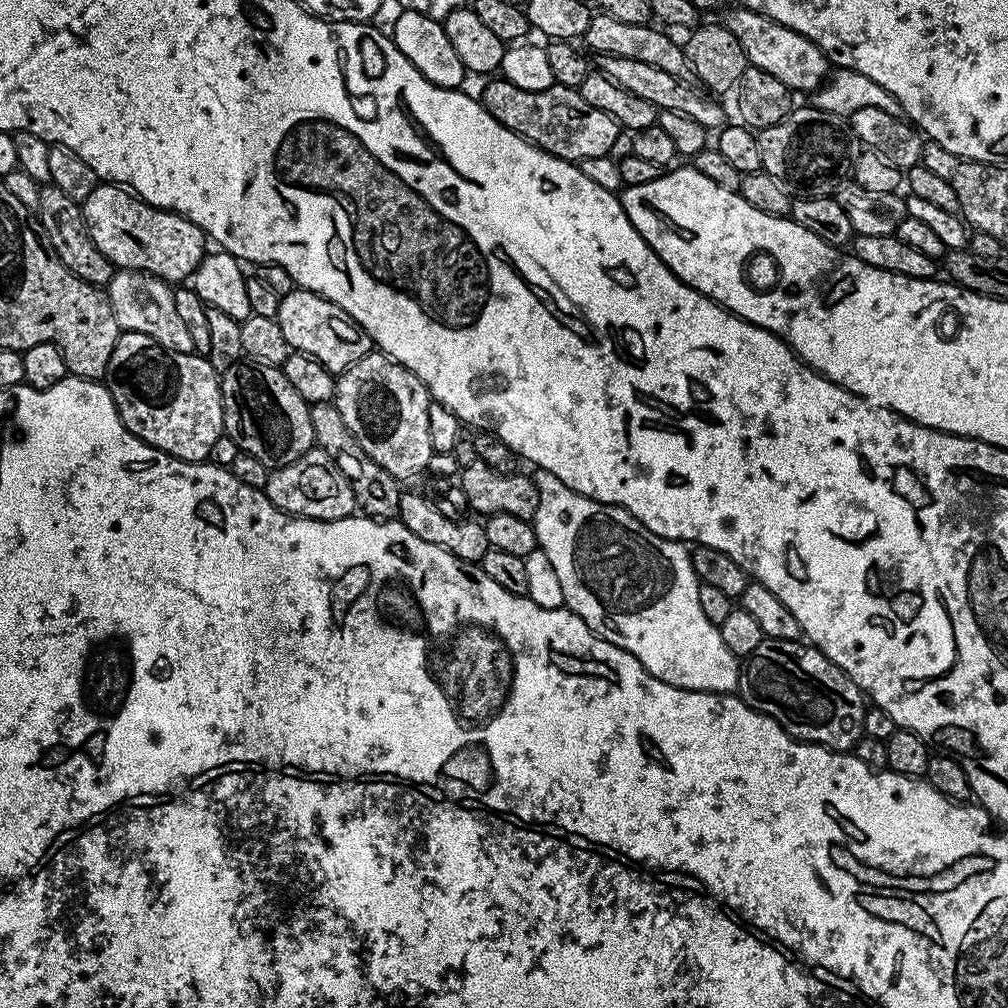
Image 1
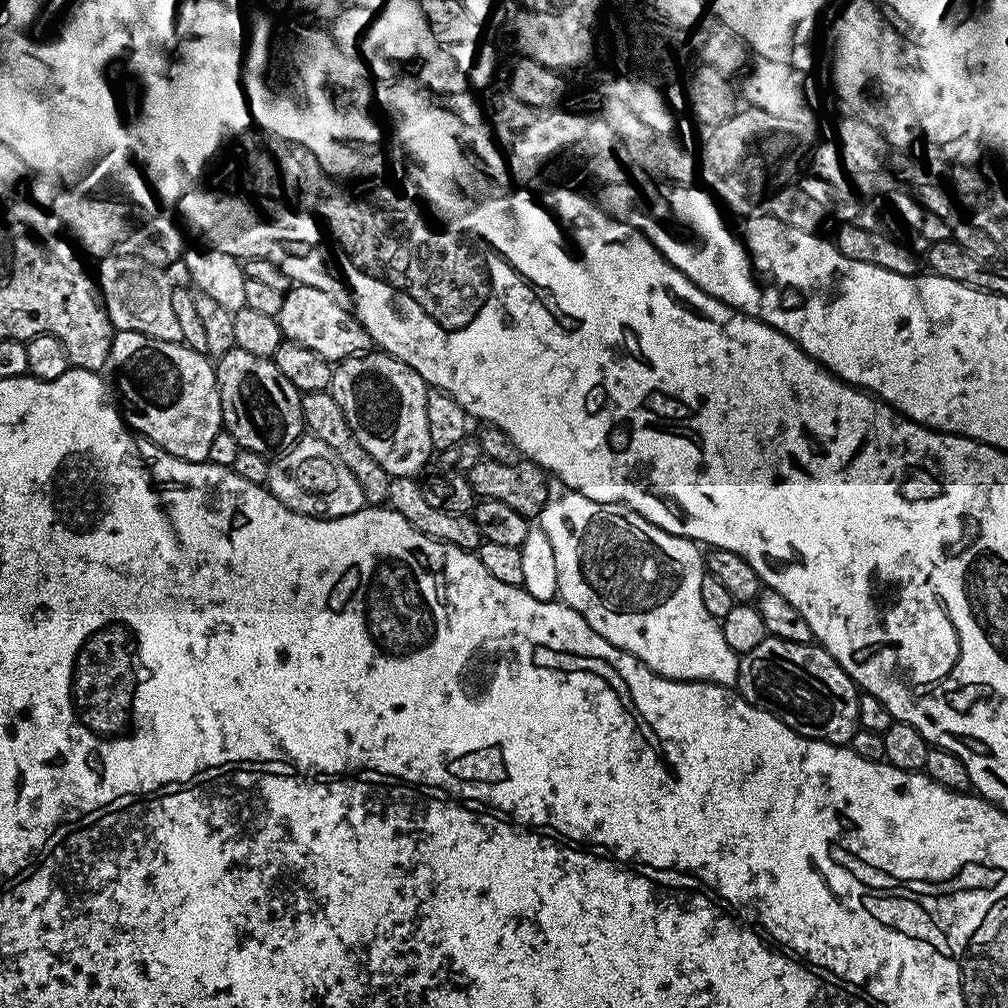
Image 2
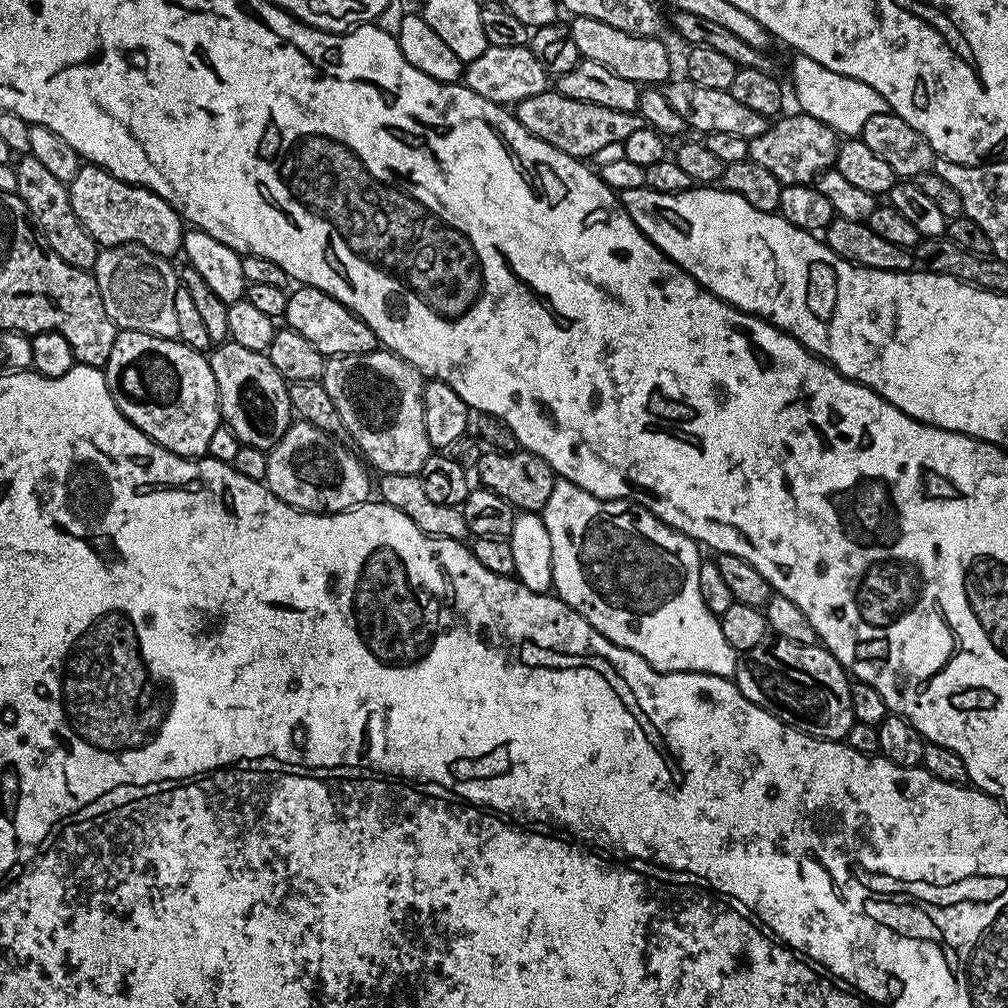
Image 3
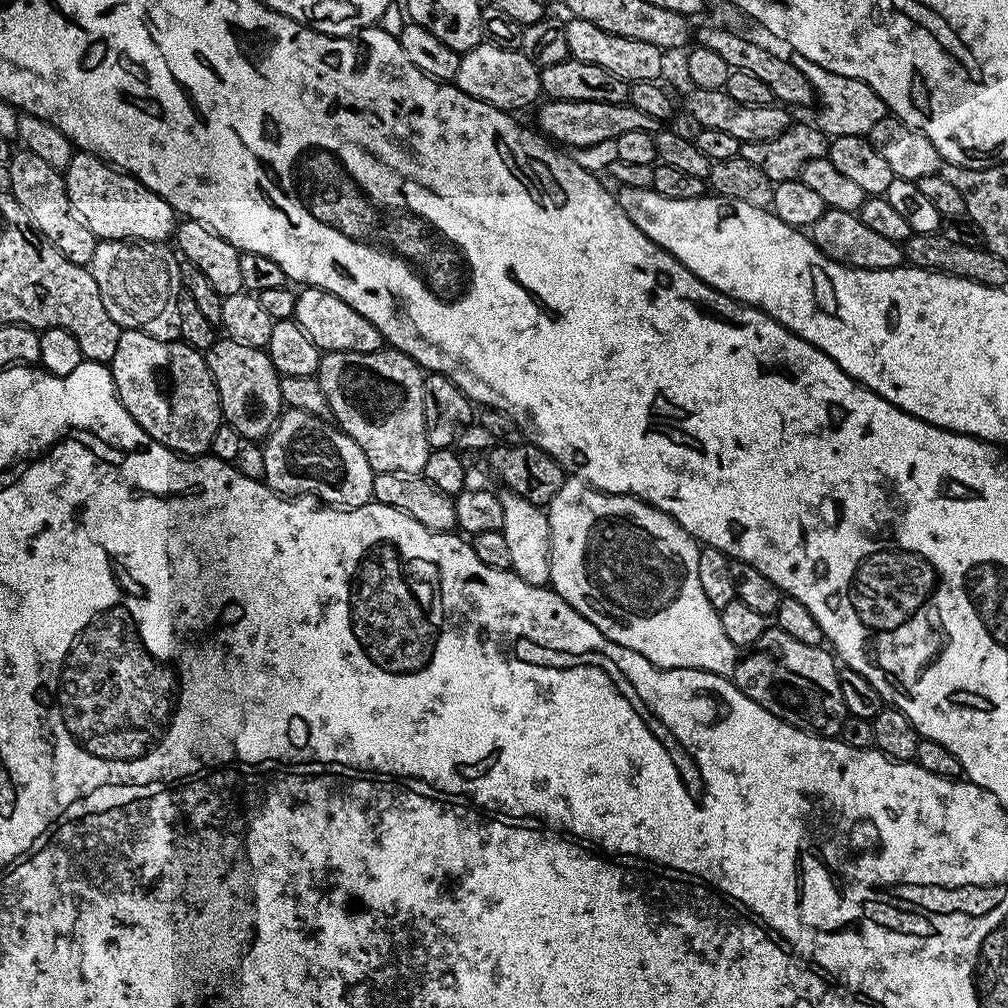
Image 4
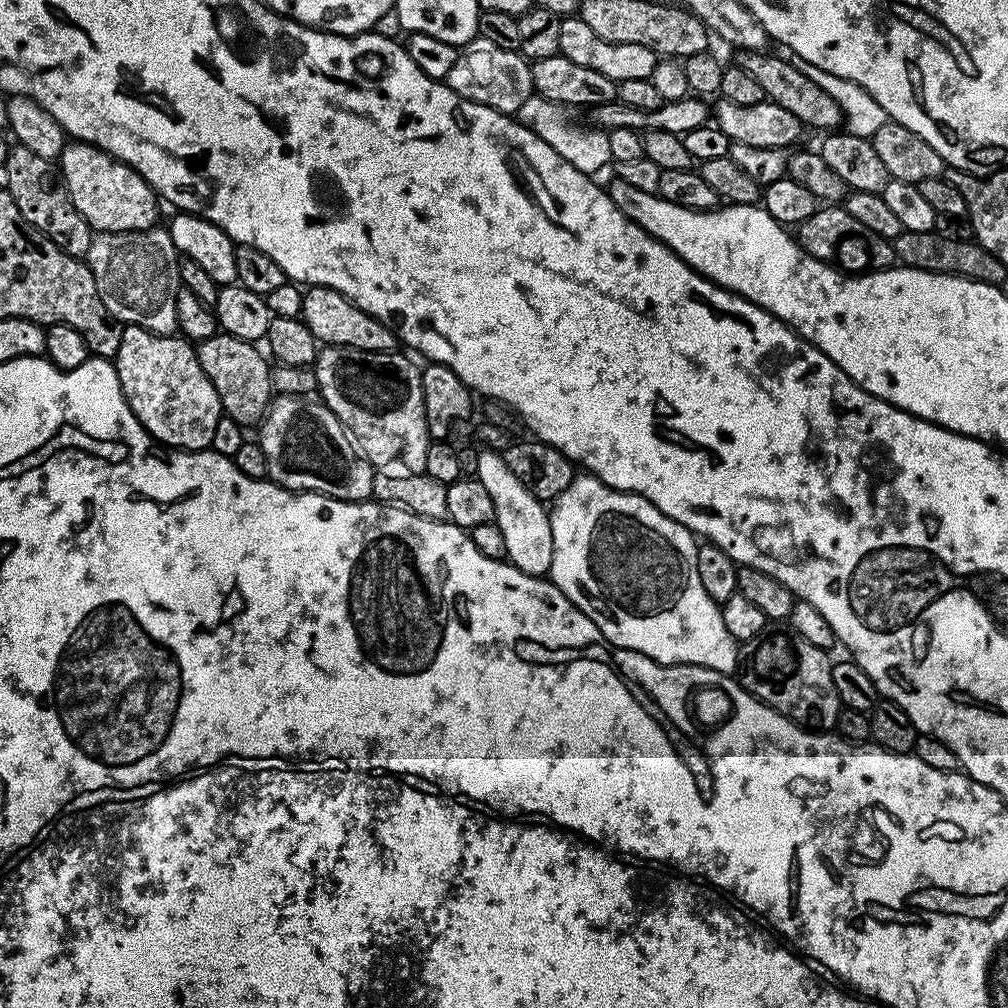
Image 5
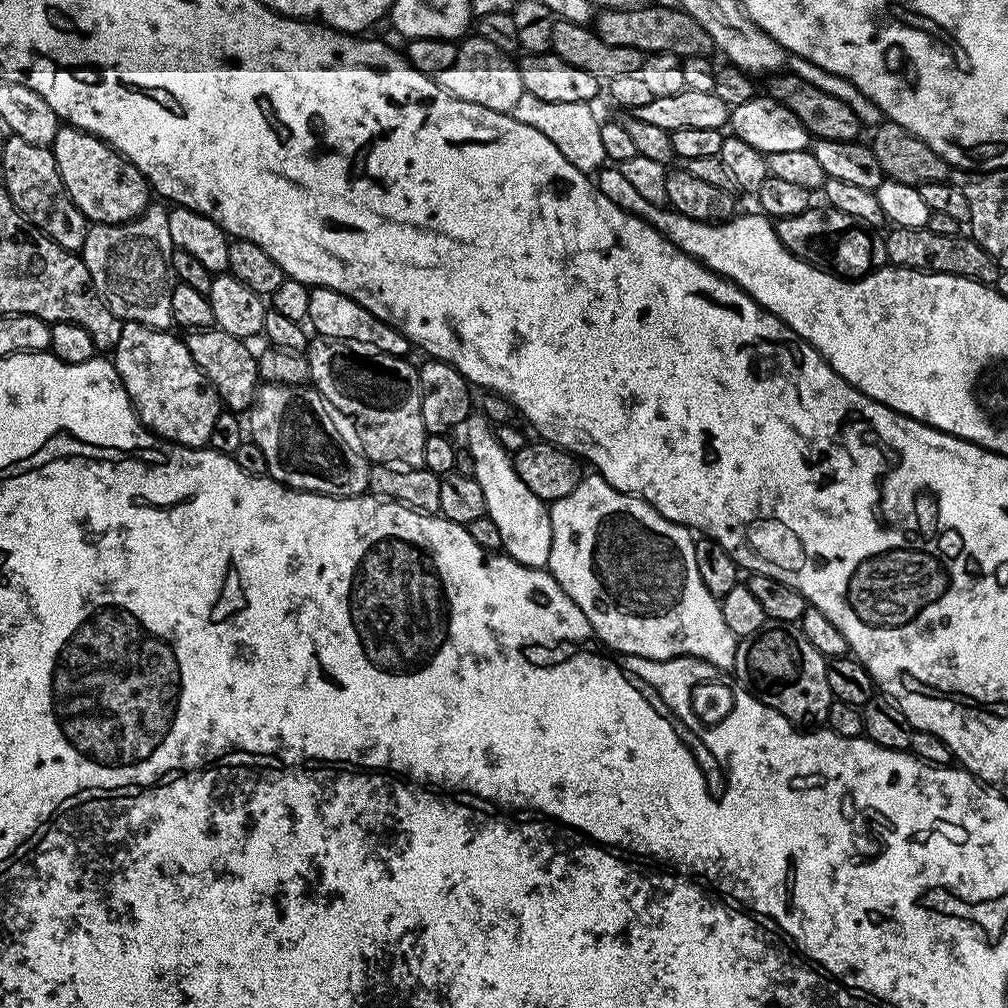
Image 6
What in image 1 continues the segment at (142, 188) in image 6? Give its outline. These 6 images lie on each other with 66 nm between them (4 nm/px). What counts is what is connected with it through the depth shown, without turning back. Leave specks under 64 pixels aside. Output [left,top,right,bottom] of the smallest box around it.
[82,182,206,286]

